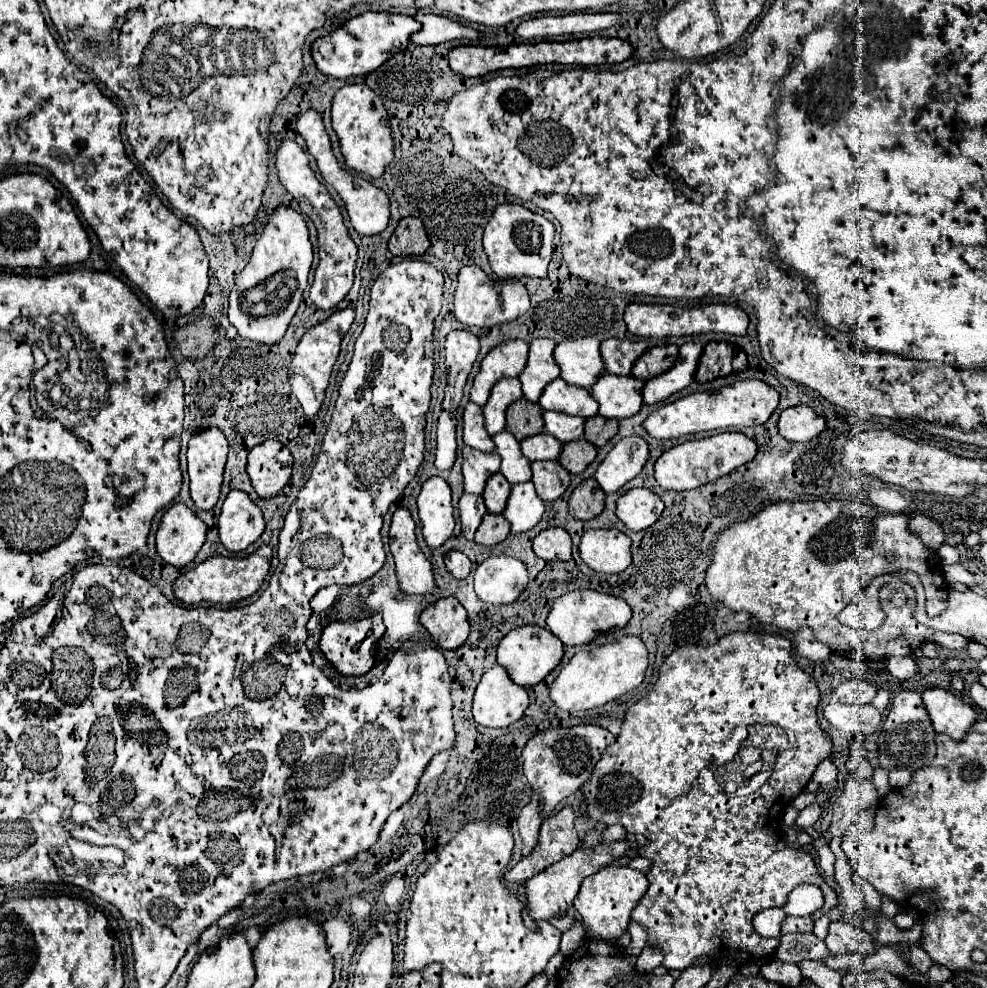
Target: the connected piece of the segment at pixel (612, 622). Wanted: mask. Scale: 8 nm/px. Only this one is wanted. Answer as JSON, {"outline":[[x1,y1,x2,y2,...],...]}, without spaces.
{"outline":[[574,590,566,596,560,596,548,614,548,630,556,634,564,646,588,644,594,640,598,632,606,632,610,628,624,628,632,616,630,606,624,600,618,600,610,594,602,594,596,590]]}

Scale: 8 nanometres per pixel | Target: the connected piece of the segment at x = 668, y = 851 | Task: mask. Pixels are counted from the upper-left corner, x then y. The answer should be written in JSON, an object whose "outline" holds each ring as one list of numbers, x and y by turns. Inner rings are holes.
{"outline":[[732,632,732,634,722,636,712,646,690,644,690,646,680,646,678,650,674,650,664,660,664,664,660,666,660,674,658,674,658,680,654,684,654,692,650,692,646,698,642,698,640,702,636,702,634,706,628,708,624,724,622,724,622,732,618,734,616,742,610,748,606,748,606,752,602,754,598,764,594,766,594,772,592,772,590,780,584,784,582,790,584,790,586,804,588,804,588,816,592,820,596,820,596,822,602,820,608,826,610,824,622,824,626,828,626,832,630,832,630,834,644,834,648,838,648,844,638,848,638,852,640,852,640,856,652,860,652,868,646,874,648,880,650,880,650,888,644,894,644,898,638,902,638,906,634,908,632,920,644,924,648,928,648,944,658,946,664,952,662,966,676,968,676,970,686,970,688,966,692,966,696,962,698,956,704,956,704,954,710,954,712,962,732,960,736,964,742,964,742,960,766,960,766,958,770,958,774,954,774,950,778,948,780,938,764,938,764,936,760,936,754,930,754,926,752,926,752,918,754,918,754,914,758,914,764,908,772,908,772,906,784,908,784,904,788,902,788,894,796,886,800,886,800,884,816,884,824,892,824,898,826,898,824,906,820,910,816,910,814,914,804,916,804,918,786,916,786,920,782,922,782,934,788,934,788,932,812,932,814,922,818,918,826,916,832,908,838,906,838,896,824,882,824,878,822,878,814,858,810,854,806,854,806,852,800,852,800,849,786,848,784,836,782,836,782,826,780,826,780,816,782,816,784,808,806,788,806,784,810,782,810,778,812,778,814,770,818,768,818,764,832,754,832,738,820,728,820,722,818,722,818,716,816,716,818,702,820,702,820,690,818,690,814,678,810,674,806,674,798,666,798,662,792,658,792,644,790,644,788,638,774,636,774,634,758,634,758,632],[750,724,774,724,774,726,780,726,784,730,792,730,796,734,796,742,798,742,794,758,784,768,774,770,772,776,766,780,766,784,758,792,748,794,744,798,732,798,732,796,726,796,724,792,706,792,704,790,704,778,700,776,702,770,704,768,712,768,712,764,722,764,726,758,732,758,732,754,736,754,738,744,742,742,742,738,746,738,746,734,748,734,746,728]]}

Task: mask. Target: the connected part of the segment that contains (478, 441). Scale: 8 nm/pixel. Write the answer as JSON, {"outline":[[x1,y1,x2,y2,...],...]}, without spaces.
{"outline":[[468,402,462,418,464,418,464,444,482,452,494,452,494,442,484,426,482,406]]}

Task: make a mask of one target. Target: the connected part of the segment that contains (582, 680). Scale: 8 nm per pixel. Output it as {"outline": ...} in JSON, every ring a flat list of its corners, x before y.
{"outline":[[622,636,598,648,580,650,556,676,550,698,562,710,590,710,598,708,642,684,648,668,648,650,640,636]]}

